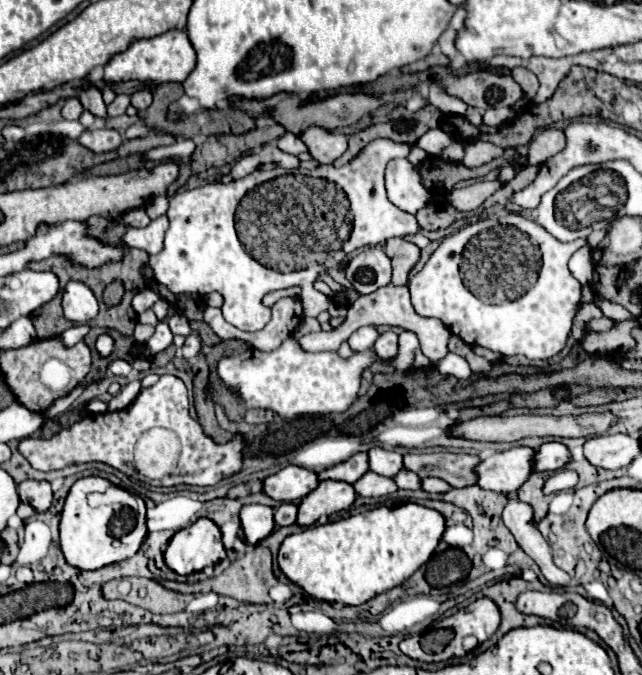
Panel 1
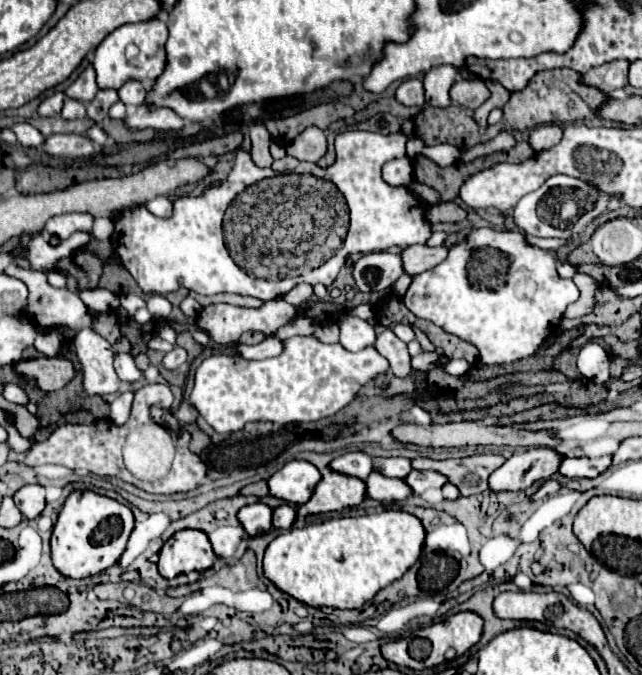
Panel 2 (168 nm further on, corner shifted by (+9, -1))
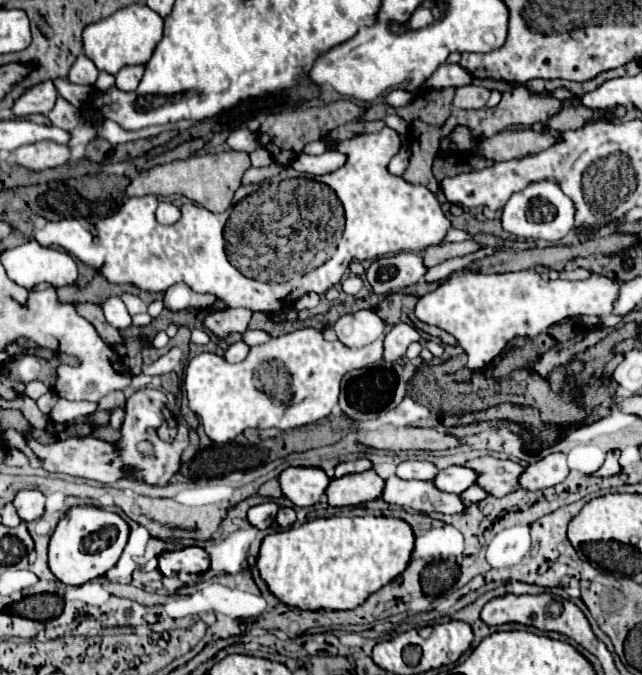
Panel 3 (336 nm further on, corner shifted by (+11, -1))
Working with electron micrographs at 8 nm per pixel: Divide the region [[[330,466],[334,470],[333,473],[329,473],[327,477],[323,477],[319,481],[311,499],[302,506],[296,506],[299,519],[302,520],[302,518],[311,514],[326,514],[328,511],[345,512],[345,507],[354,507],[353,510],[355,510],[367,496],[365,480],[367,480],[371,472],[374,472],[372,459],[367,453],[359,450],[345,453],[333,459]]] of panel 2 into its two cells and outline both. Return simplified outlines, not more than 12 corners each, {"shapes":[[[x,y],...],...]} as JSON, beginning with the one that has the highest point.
{"shapes":[[[359,450],[336,457],[337,473],[363,480],[374,472],[371,457]],[[333,471],[311,499],[296,506],[299,519],[357,509],[367,496],[365,480]]]}

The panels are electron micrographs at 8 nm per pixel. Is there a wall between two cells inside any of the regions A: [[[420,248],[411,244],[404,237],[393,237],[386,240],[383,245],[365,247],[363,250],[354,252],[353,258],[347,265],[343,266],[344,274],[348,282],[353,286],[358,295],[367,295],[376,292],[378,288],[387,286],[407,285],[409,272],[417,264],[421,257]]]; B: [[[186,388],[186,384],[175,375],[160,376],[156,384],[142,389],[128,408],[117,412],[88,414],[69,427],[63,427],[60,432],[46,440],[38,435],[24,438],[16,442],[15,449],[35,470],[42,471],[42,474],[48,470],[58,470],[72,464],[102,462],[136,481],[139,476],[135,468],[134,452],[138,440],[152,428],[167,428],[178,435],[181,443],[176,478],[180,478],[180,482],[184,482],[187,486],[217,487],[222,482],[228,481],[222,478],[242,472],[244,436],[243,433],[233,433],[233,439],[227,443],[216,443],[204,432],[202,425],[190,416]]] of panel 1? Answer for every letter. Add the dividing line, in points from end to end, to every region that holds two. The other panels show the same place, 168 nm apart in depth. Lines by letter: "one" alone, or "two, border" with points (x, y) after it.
A: two, border (383, 245), (383, 251), (391, 266), (390, 283)
B: one

